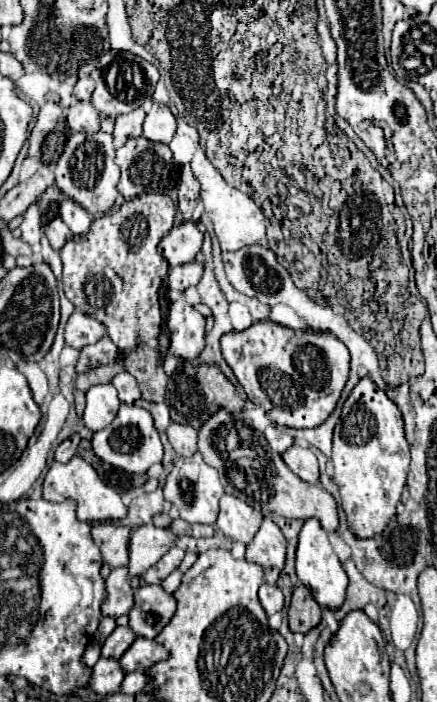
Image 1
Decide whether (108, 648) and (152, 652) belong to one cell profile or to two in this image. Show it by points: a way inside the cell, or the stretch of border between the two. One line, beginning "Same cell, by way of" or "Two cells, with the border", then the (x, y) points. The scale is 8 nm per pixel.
Two cells, with the border (119, 660), (122, 654), (132, 645), (132, 642), (136, 641), (137, 637)

